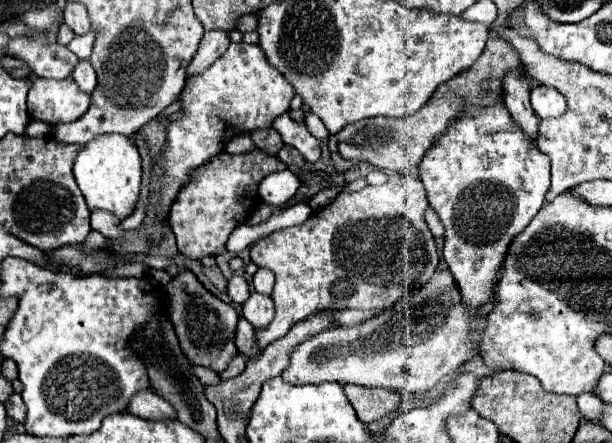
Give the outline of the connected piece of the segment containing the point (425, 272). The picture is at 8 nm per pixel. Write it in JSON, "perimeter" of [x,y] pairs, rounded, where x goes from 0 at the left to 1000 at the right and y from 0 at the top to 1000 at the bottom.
{"perimeter":[[[637,395],[634,409],[627,418],[598,418],[595,427],[588,431],[559,431],[552,436],[552,445],[529,472],[516,476],[503,499],[497,499],[493,508],[484,508],[484,512],[467,512],[467,517],[458,517],[458,521],[448,521],[441,526],[438,535],[428,535],[425,544],[418,544],[412,553],[412,589],[422,598],[422,603],[431,603],[431,607],[441,607],[451,625],[451,639],[448,639],[448,657],[444,657],[444,675],[448,675],[448,688],[451,688],[451,716],[448,725],[435,738],[435,743],[422,743],[418,747],[418,765],[422,765],[422,779],[425,788],[431,788],[438,774],[464,761],[471,752],[471,743],[493,725],[497,716],[503,716],[507,707],[516,707],[516,702],[549,702],[549,698],[627,698],[631,688],[644,688],[650,675],[657,675],[660,666],[667,661],[676,661],[683,657],[712,612],[716,603],[716,567],[712,567],[712,549],[709,549],[709,530],[703,526],[696,499],[693,499],[693,476],[699,467],[699,454],[696,454],[696,431],[693,431],[693,418],[686,404],[673,404],[667,395]]]}

